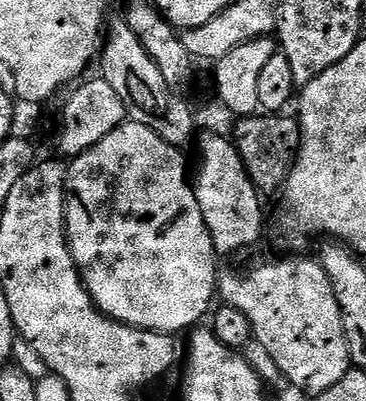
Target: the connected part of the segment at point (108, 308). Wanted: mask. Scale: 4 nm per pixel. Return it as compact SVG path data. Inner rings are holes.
M126 121L120 123L111 133L107 133L107 137L103 137L103 141L99 141L95 146L87 148L83 154L76 156L67 167L68 195L65 201L65 225L69 236L69 252L81 273L81 278L85 280L85 288L88 289L94 303L100 306L104 315L109 315L132 327L141 327L144 331L182 333L181 331L188 332L190 329L196 328L200 324L197 322L205 314L205 318L210 314L211 308L214 306L213 299L215 301L215 296L218 294L217 262L219 262L219 256L216 249L213 248L213 238L205 224L205 218L197 200L197 192L191 182L191 175L185 172L185 159L181 155L184 154L178 148L163 141L163 137L159 137L159 133L147 129L147 125Z

